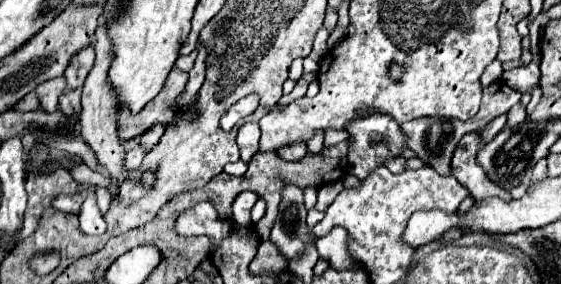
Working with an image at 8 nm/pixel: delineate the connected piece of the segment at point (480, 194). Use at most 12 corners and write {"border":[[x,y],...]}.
{"border":[[477,132],[465,134],[453,152],[451,172],[475,202],[511,200],[493,184],[475,156]]}

